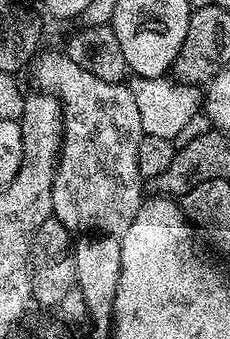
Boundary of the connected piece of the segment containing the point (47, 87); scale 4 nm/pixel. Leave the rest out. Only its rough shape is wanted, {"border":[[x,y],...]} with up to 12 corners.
{"border":[[35,60],[64,108],[52,215],[119,237],[146,201],[131,86]]}

